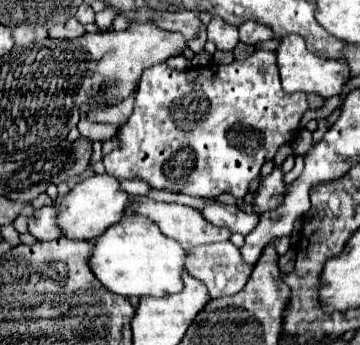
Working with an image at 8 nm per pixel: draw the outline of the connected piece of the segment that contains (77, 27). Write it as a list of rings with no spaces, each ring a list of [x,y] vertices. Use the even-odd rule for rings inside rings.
[[[70,18],[66,24],[58,24],[58,26],[48,30],[48,36],[52,40],[76,40],[76,38],[80,38],[84,34],[86,34],[86,30],[76,18]]]

